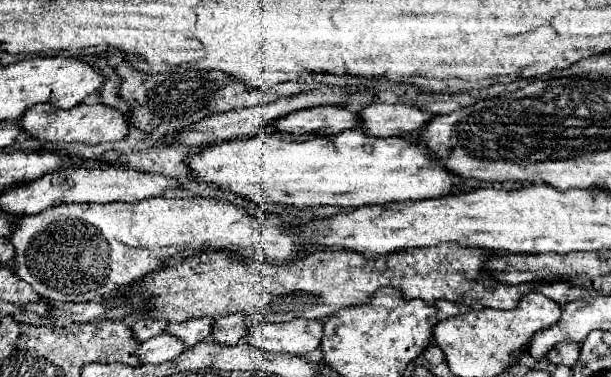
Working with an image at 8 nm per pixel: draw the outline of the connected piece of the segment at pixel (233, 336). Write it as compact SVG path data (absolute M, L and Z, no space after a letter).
M231 314L231 316L225 316L225 318L217 318L213 322L213 330L211 330L211 336L213 336L213 342L217 344L227 344L227 346L233 346L241 340L241 334L245 332L245 326L249 326L241 314Z

